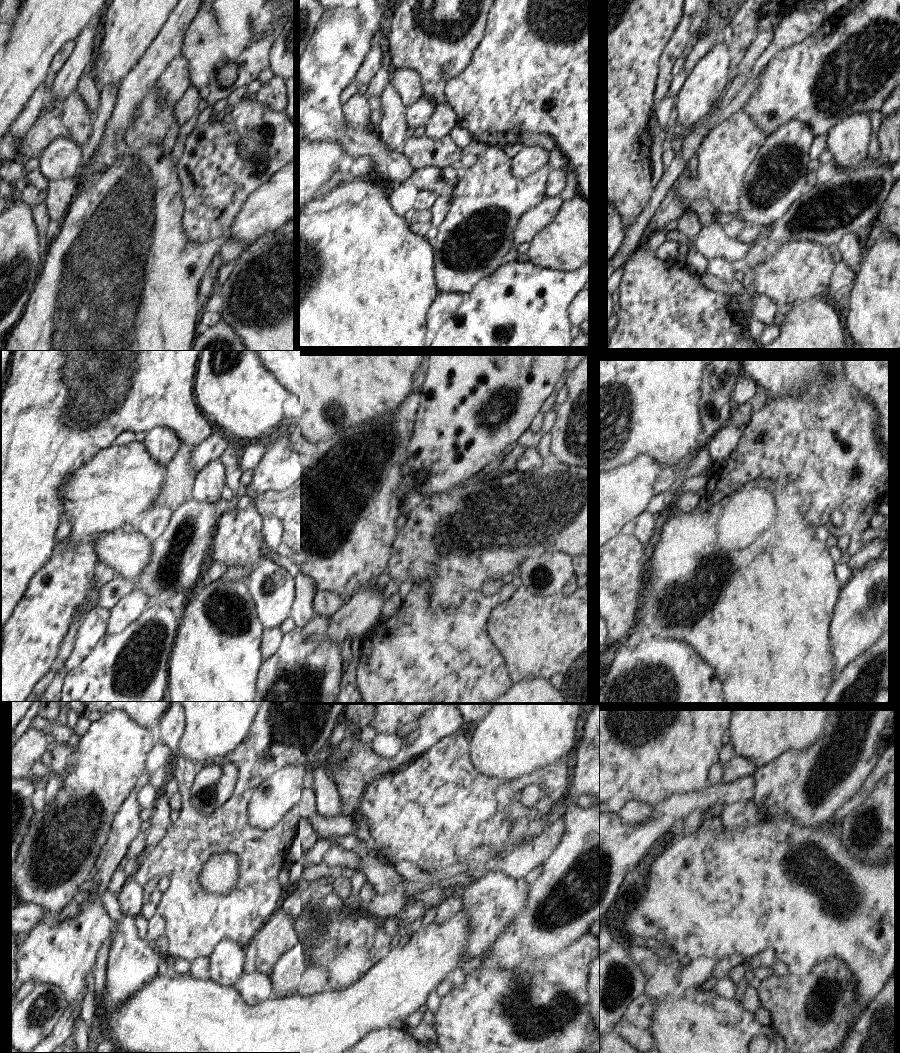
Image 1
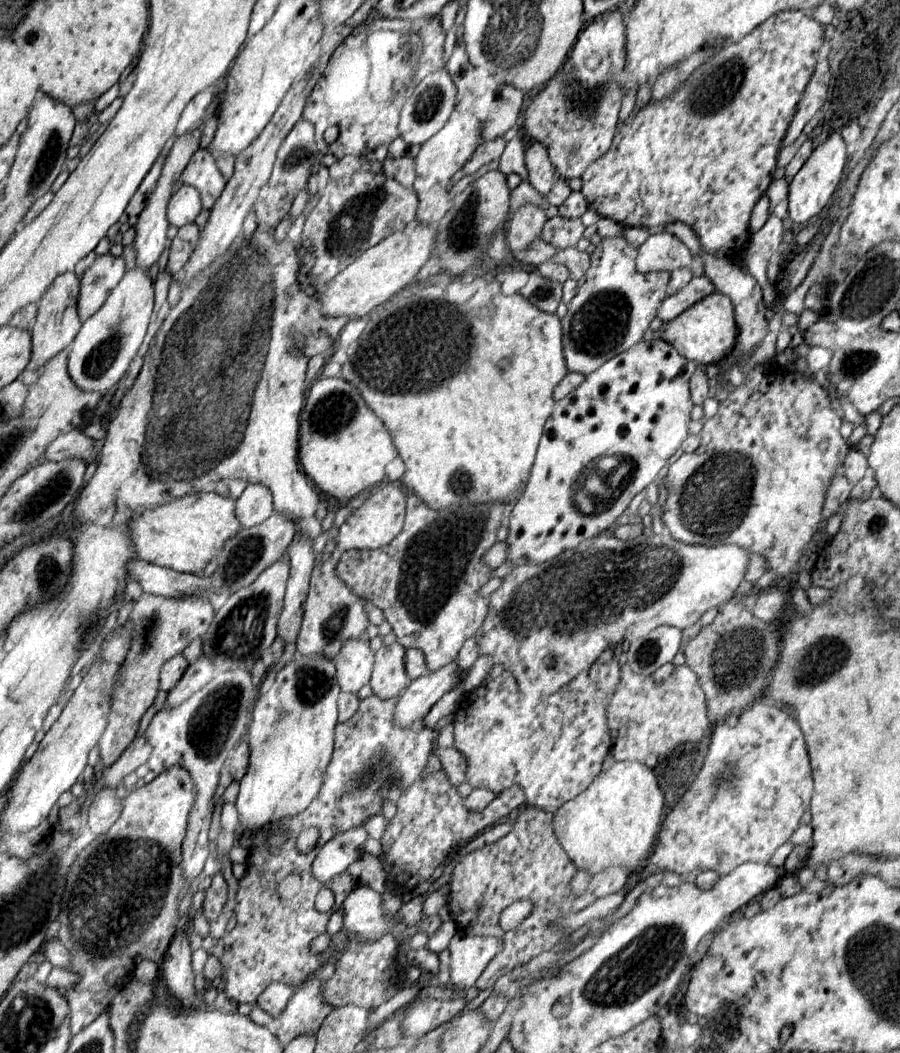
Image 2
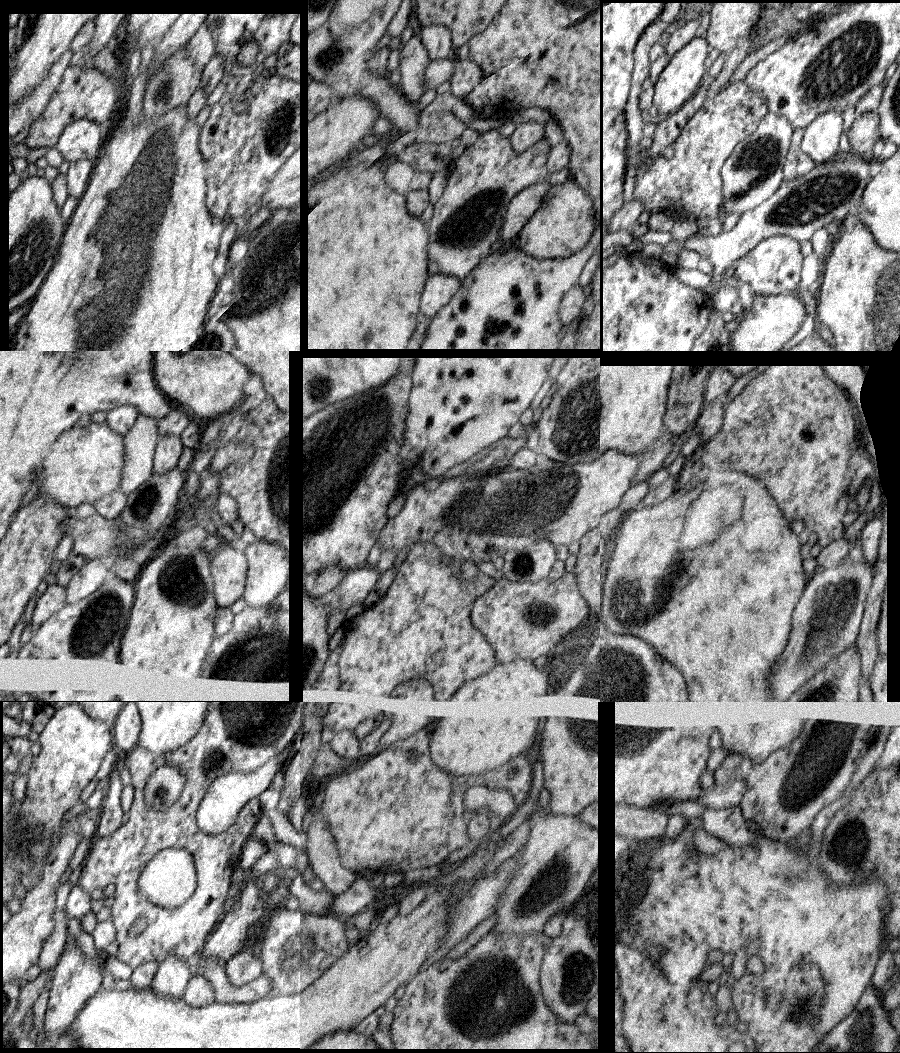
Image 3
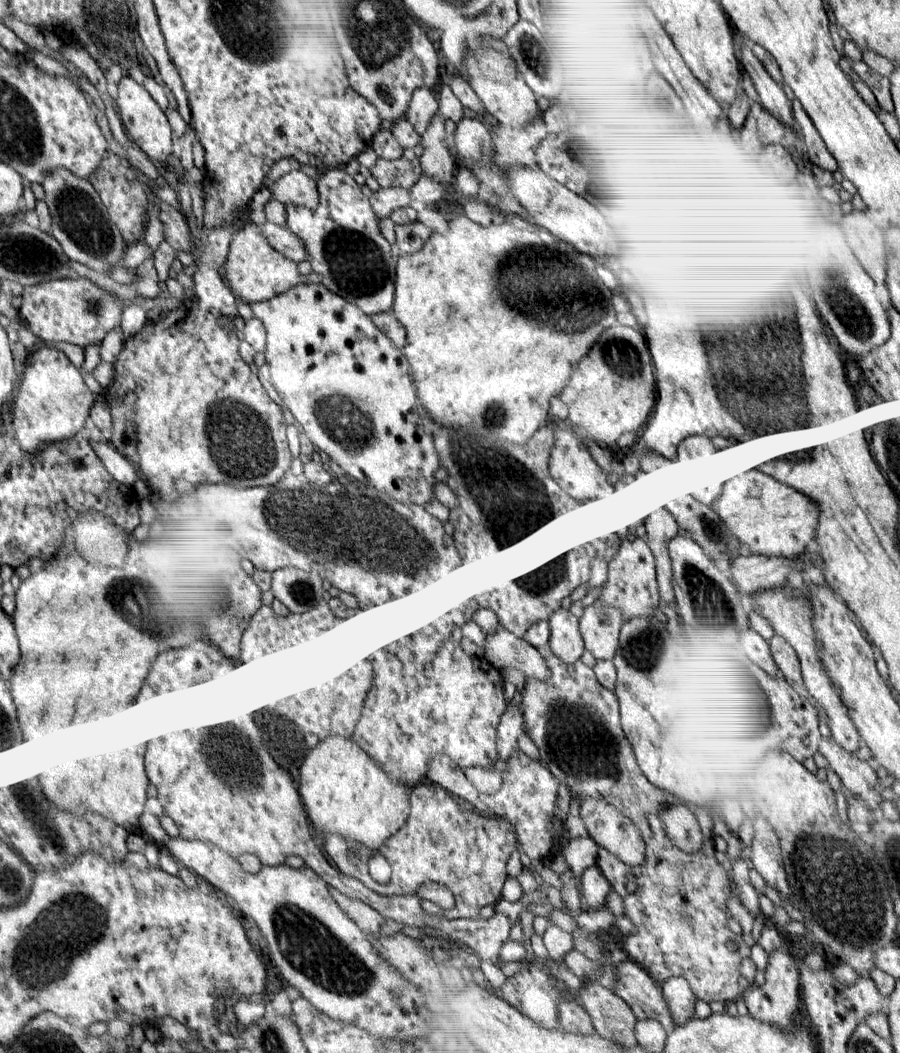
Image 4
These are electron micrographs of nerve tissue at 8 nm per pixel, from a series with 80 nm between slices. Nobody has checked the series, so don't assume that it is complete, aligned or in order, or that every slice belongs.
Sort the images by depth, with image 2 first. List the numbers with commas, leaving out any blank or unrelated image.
2, 4, 1, 3

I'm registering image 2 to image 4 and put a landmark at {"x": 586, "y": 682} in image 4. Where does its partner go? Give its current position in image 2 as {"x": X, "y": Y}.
{"x": 368, "y": 712}

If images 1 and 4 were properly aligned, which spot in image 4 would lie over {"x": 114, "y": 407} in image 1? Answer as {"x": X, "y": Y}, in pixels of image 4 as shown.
{"x": 743, "y": 413}

